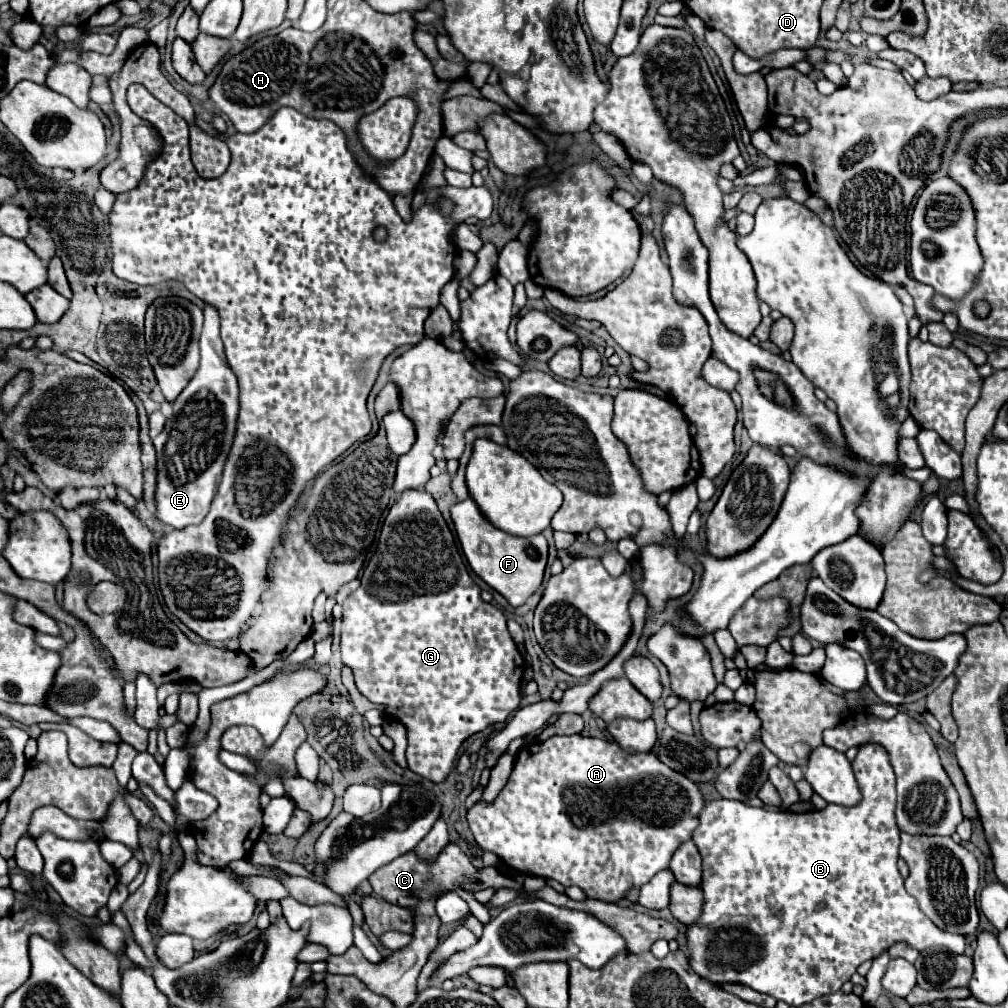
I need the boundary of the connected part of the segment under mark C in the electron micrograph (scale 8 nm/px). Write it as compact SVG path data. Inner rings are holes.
M447 843L433 861L425 861L415 851L407 851L401 857L393 859L391 863L377 869L369 877L369 883L371 883L373 893L377 897L381 897L381 899L385 899L393 905L409 907L409 909L417 907L421 901L427 901L431 897L439 897L439 895L445 895L449 891L455 891L457 887L461 887L469 893L475 893L475 891L481 891L481 889L487 889L487 887L493 887L493 889L499 889L499 887L521 889L521 885L515 883L515 879L511 879L509 875L501 873L495 867L477 869L471 863L471 859L461 851L461 847L455 845L455 843Z

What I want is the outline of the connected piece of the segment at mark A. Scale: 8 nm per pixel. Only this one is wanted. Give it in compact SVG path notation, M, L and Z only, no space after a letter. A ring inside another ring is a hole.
M555 735L547 739L545 743L531 743L525 745L517 757L515 765L511 771L509 781L505 787L499 791L495 801L487 803L485 799L479 799L469 811L467 811L467 821L469 829L477 841L477 845L483 851L495 853L501 861L505 861L513 871L525 873L525 875L539 875L545 879L555 879L565 887L577 885L581 887L587 897L599 899L599 901L609 901L615 903L619 901L631 887L641 887L645 885L653 875L657 875L663 869L669 869L669 861L677 847L685 841L691 839L693 831L699 825L699 811L705 807L705 797L699 789L699 783L691 781L683 773L667 767L655 753L625 753L615 741L605 741L605 739L595 739L595 737L583 737L583 735Z

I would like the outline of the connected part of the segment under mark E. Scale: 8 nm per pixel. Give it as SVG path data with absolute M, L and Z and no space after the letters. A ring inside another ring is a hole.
M205 305L205 325L201 333L201 365L189 385L173 401L175 415L167 419L161 435L153 439L157 449L157 517L183 529L197 525L209 513L209 505L217 491L219 477L223 475L229 457L239 415L239 383L227 365L225 349L219 337L219 313L213 305Z

